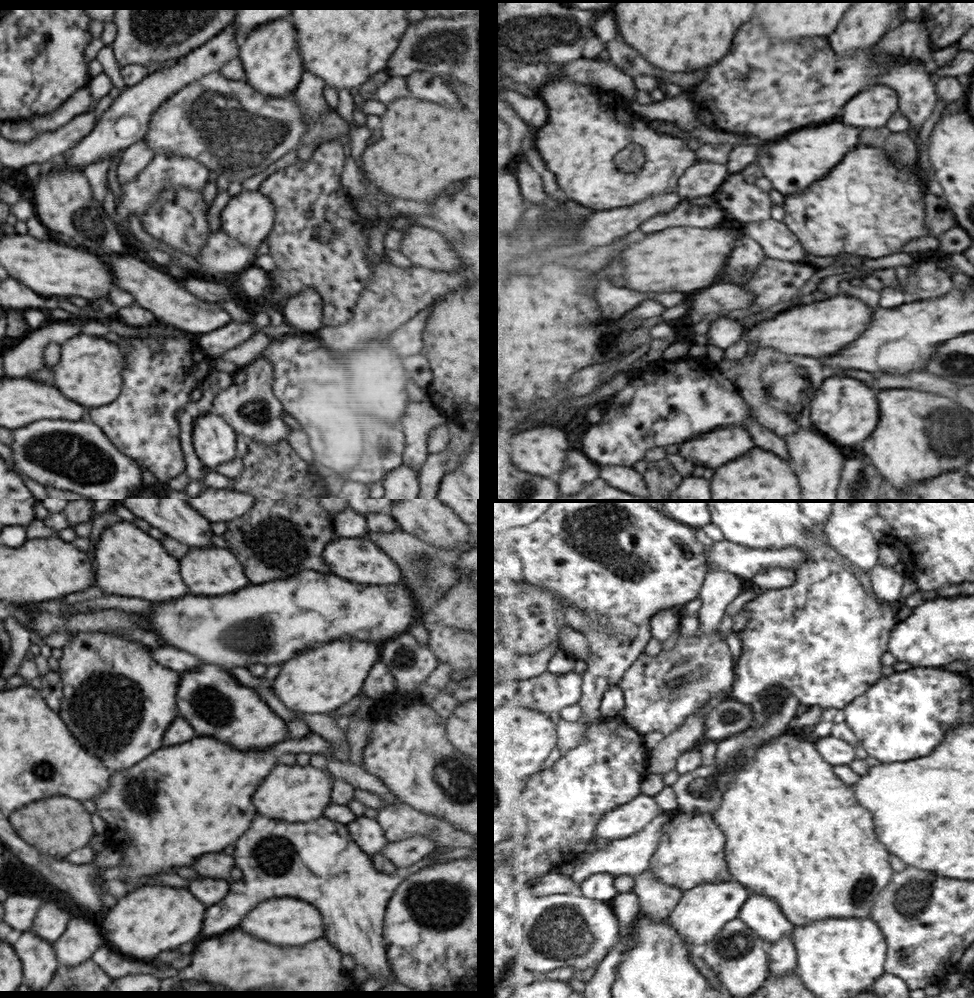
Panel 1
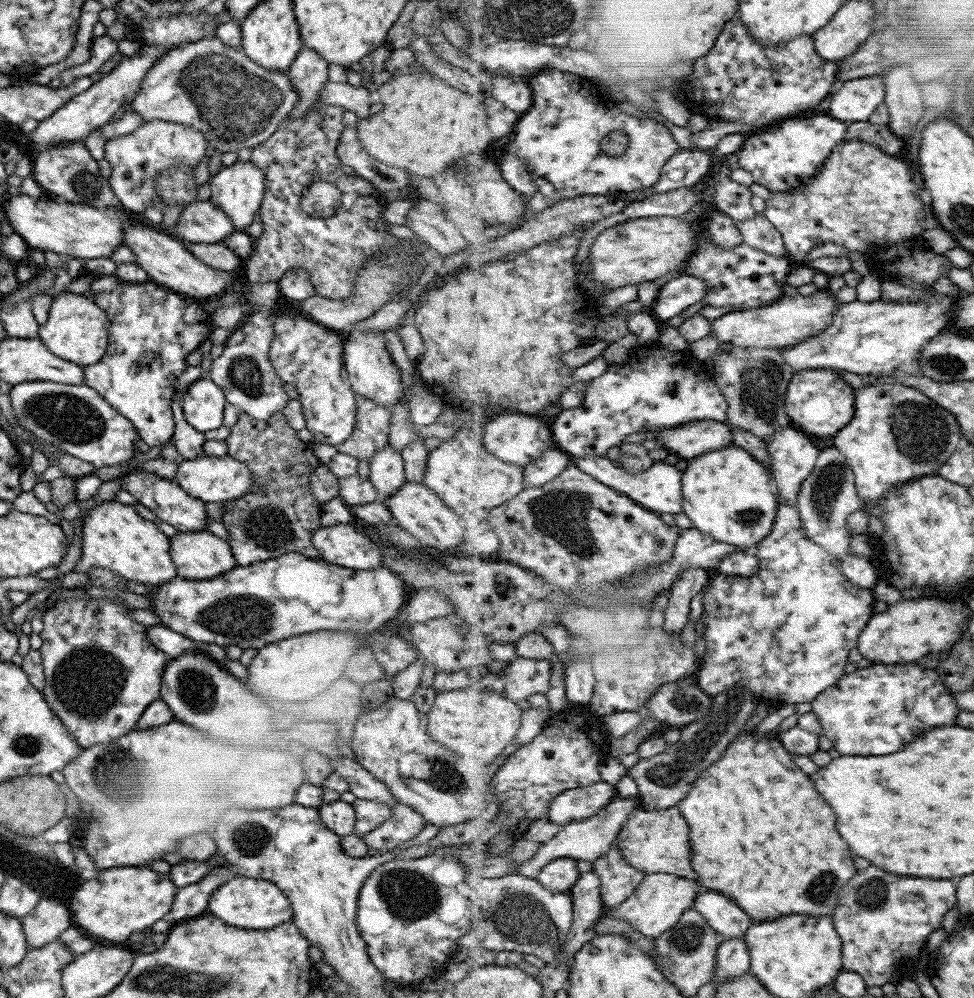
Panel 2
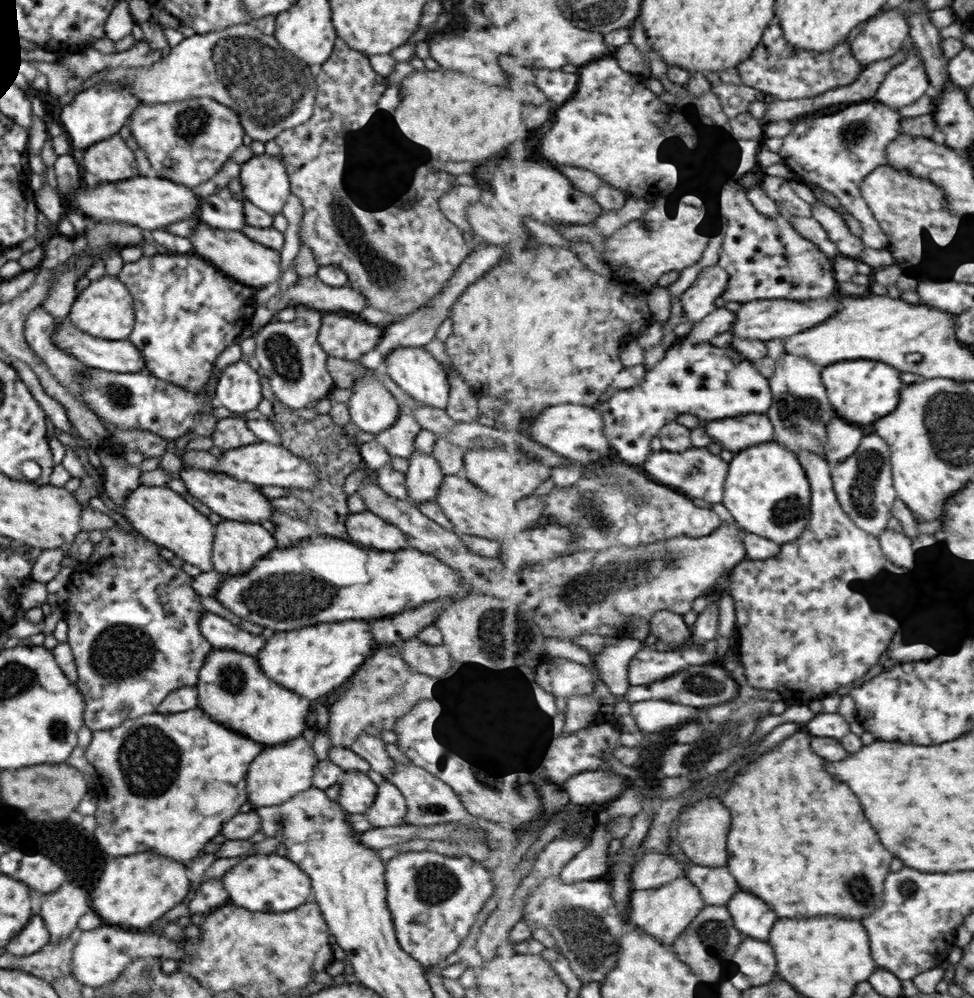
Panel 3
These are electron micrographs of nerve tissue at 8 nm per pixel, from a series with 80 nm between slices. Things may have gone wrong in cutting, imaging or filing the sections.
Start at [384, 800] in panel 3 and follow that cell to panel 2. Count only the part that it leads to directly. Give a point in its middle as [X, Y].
[369, 814]

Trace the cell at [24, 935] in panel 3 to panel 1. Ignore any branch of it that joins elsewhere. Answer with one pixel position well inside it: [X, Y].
[38, 960]

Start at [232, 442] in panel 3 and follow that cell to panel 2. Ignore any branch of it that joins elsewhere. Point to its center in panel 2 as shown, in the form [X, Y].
[189, 443]

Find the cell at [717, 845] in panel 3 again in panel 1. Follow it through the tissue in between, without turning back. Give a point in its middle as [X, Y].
[693, 849]

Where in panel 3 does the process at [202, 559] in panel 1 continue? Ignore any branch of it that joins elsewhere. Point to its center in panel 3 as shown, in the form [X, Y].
[236, 548]

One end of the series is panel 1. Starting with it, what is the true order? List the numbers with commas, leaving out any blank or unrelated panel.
1, 2, 3

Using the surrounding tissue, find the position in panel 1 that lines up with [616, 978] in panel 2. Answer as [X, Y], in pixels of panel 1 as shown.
[662, 992]

